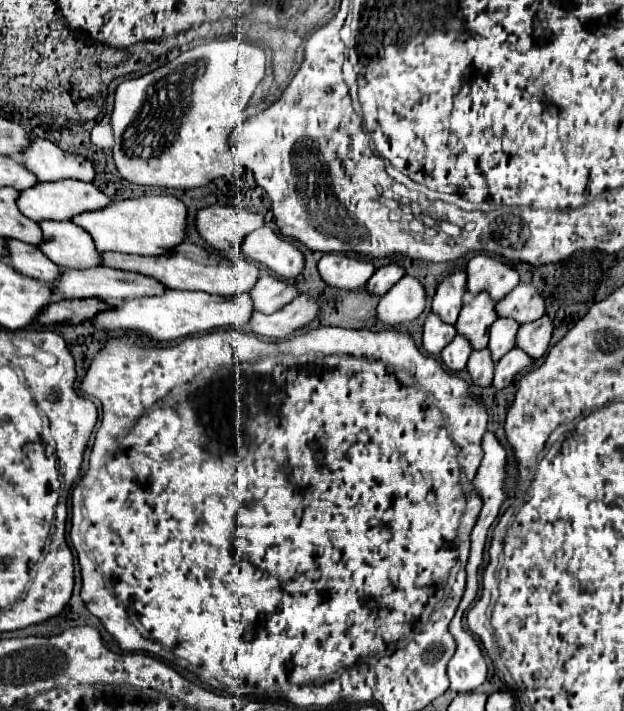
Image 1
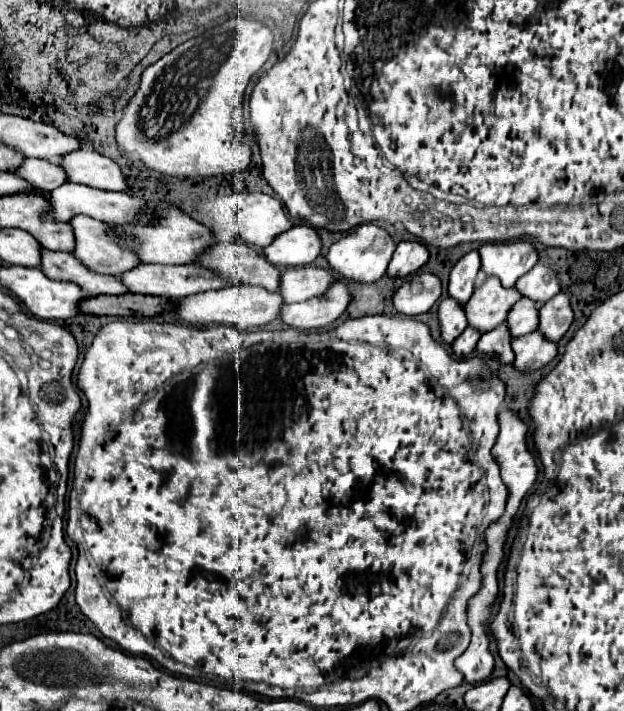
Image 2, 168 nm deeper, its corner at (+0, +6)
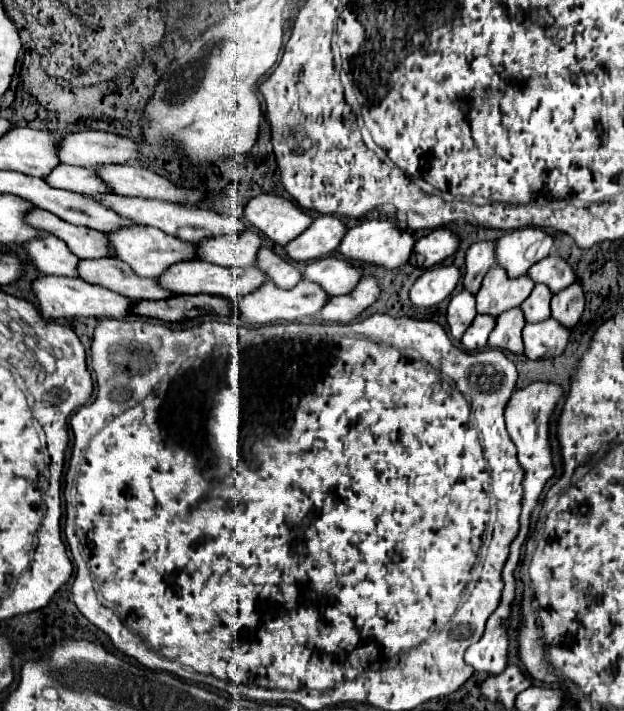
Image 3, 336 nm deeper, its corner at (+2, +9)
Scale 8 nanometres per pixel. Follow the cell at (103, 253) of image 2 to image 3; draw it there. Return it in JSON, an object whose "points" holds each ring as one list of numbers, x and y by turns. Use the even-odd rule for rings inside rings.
{"points":[[150,226,122,228,122,230,116,230,116,232,108,232,108,238,114,244,116,258,124,260,138,276,146,276,146,278,160,276,160,272,164,272,164,268,168,268,172,264,198,258,198,246,196,244,182,242,182,240,168,236,166,232,150,228]]}

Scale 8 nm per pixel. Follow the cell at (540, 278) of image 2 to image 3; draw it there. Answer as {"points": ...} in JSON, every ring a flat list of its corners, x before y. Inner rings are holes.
{"points":[[548,256,540,262,536,262,528,270,528,276,538,284,548,284,554,294,576,282,576,274,574,274,572,266,560,256]]}

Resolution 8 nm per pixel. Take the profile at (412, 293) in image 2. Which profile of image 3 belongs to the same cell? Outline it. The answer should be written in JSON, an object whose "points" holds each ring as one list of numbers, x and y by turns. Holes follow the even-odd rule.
{"points":[[436,266,426,270,412,286,410,300,416,306,436,306,446,300,458,286,462,272,456,266]]}

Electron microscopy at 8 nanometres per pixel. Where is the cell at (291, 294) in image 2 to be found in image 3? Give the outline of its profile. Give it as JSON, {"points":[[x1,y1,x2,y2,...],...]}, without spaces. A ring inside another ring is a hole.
{"points":[[320,258,304,268,304,278,320,284,330,296,352,292,358,280,366,276,366,268,356,266,344,258]]}

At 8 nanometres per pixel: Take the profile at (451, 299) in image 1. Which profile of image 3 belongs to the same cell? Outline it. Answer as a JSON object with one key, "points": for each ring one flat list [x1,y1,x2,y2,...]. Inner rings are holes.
{"points":[[476,242,466,252,464,286,476,294,482,286,486,272,496,264,496,242]]}

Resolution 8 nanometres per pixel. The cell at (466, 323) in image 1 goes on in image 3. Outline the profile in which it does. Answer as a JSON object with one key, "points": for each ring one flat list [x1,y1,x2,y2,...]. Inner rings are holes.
{"points":[[494,266,484,282,480,292,476,294,476,308,478,314,490,314,490,316,500,316,502,312,520,306,532,292,536,284,532,282,530,276,518,276,518,278,508,278,504,268]]}

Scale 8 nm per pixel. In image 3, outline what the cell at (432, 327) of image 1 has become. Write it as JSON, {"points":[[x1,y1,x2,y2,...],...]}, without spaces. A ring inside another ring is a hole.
{"points":[[462,290,460,294,452,296,452,300,448,304,448,324,450,324,450,332,456,340,460,340,464,336,464,332,468,330,468,326,472,324,474,318,476,318,474,294,468,290]]}

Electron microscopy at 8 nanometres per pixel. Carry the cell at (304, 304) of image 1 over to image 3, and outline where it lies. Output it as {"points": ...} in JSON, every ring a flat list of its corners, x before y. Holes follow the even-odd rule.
{"points":[[368,276,360,280,360,284,354,288,354,292,332,298,322,312,318,314,318,320,324,322,352,322,358,318,366,308,370,308,382,294,382,288,374,276]]}

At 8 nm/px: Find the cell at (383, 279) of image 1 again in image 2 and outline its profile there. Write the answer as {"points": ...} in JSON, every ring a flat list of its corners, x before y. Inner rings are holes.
{"points":[[402,241,398,243,392,261,388,265,386,275,394,279,408,277,416,273,428,261,428,249,418,241]]}

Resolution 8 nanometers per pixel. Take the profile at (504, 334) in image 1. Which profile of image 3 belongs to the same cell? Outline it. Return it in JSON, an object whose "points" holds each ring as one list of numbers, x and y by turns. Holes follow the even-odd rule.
{"points":[[536,284,532,294,524,300,524,304,520,306,524,310,526,322,542,322,548,320,552,310,550,310,550,300,552,300,552,292,546,284]]}

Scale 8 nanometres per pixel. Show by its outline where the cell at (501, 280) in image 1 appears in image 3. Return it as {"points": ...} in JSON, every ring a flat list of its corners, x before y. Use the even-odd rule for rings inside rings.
{"points":[[522,228,522,230,514,230,510,234,504,234,498,242,496,242,496,262,506,268,508,276,522,276,528,272,528,268,536,262,540,262,542,258,546,258,550,254,554,246,554,238,550,234,546,234,540,228]]}

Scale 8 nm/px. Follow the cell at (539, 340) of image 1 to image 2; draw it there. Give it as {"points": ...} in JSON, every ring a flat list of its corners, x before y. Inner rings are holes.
{"points":[[558,293,538,309,538,331,542,331,544,339,556,343,568,331,572,319,574,313,570,309,568,297,564,293]]}

